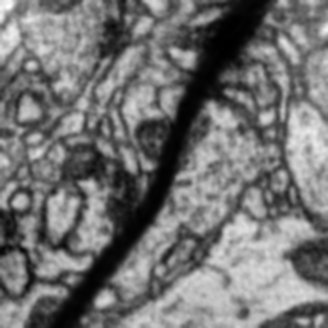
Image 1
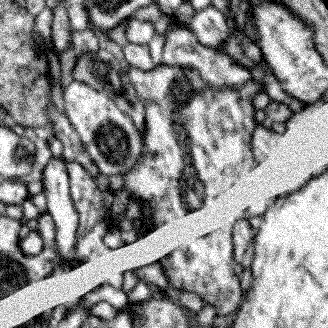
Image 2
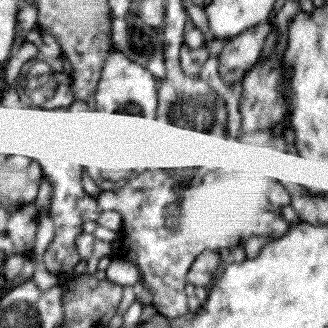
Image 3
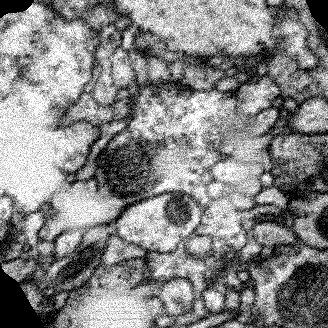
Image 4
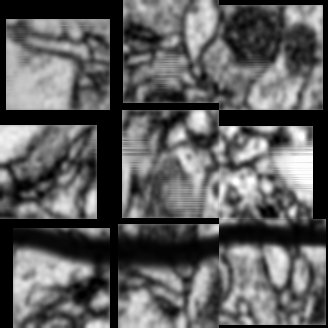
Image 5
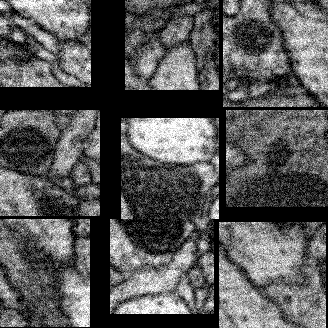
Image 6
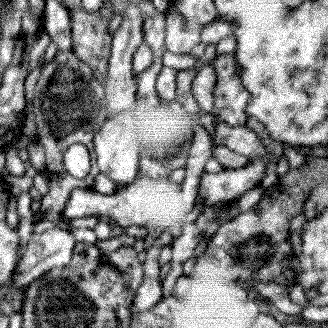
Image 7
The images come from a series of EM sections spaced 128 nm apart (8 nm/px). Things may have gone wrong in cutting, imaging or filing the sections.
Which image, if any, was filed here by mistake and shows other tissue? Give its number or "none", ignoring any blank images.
6

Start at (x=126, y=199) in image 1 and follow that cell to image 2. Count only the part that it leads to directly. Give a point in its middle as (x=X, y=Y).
(x=95, y=207)

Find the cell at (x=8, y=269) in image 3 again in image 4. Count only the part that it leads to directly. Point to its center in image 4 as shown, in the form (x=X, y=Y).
(x=270, y=231)

